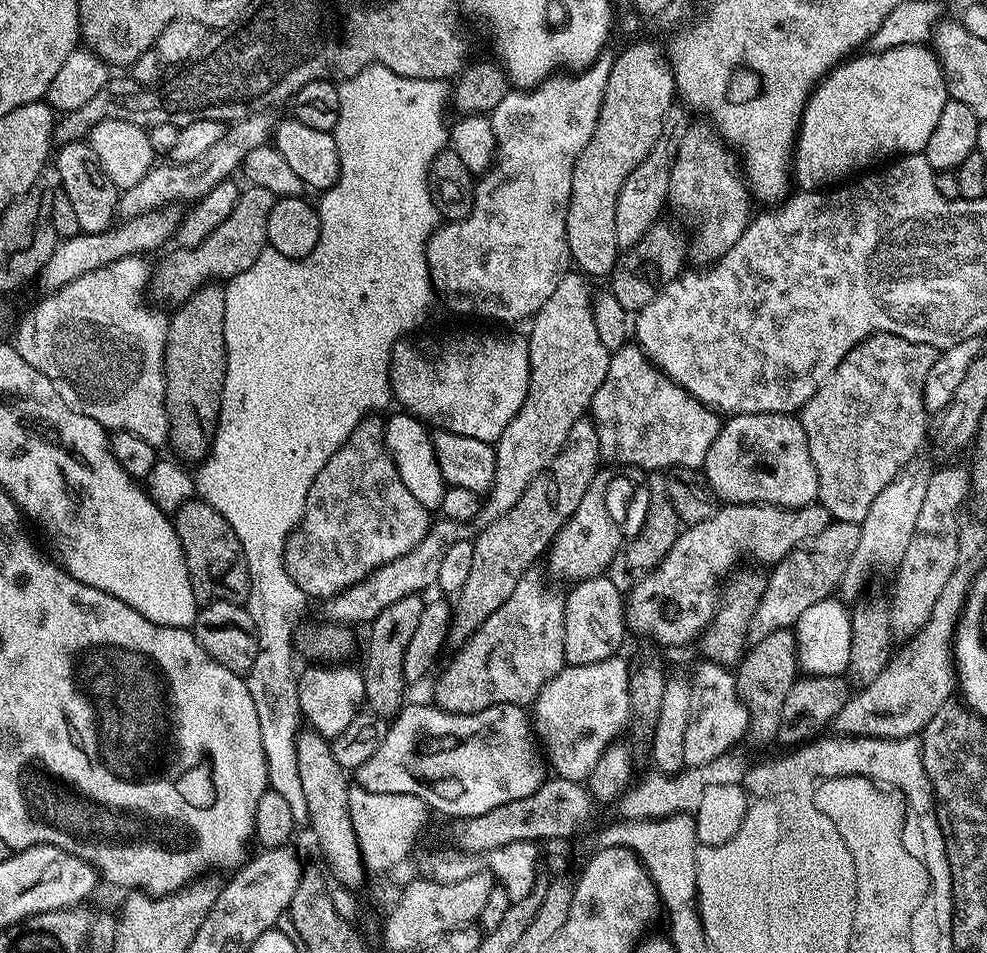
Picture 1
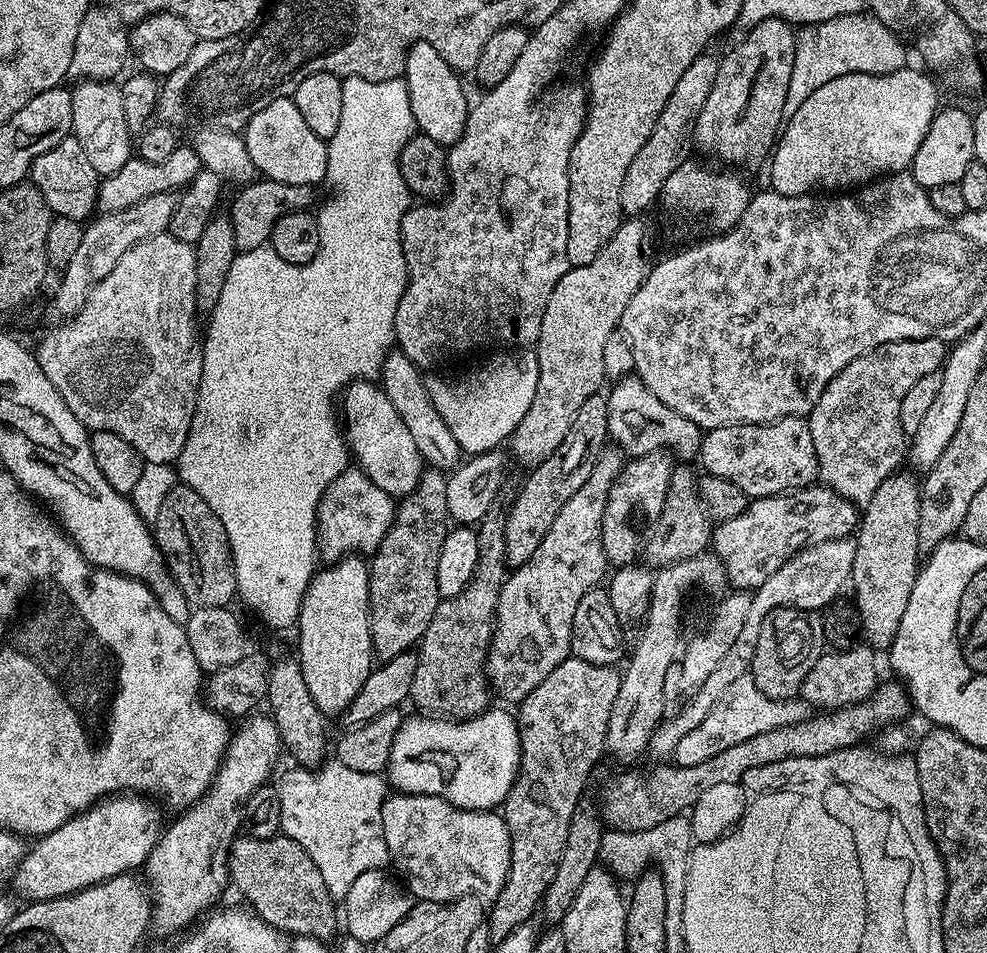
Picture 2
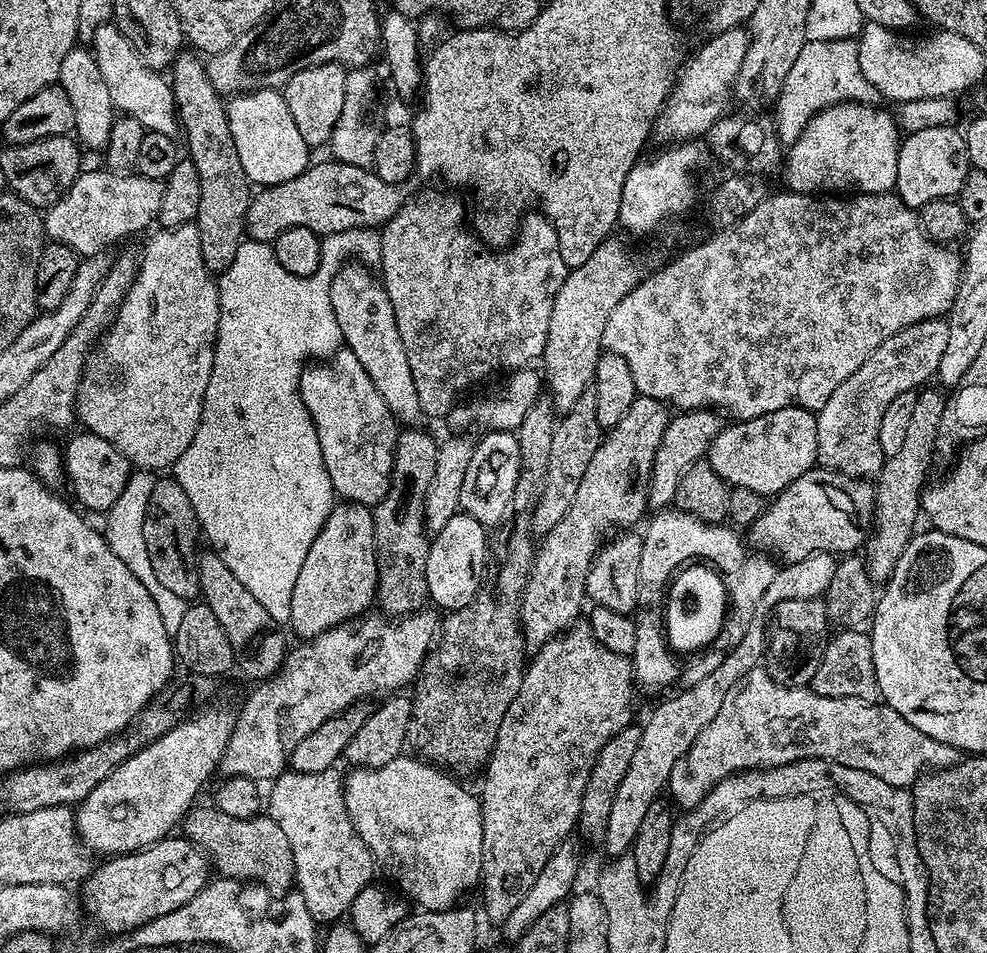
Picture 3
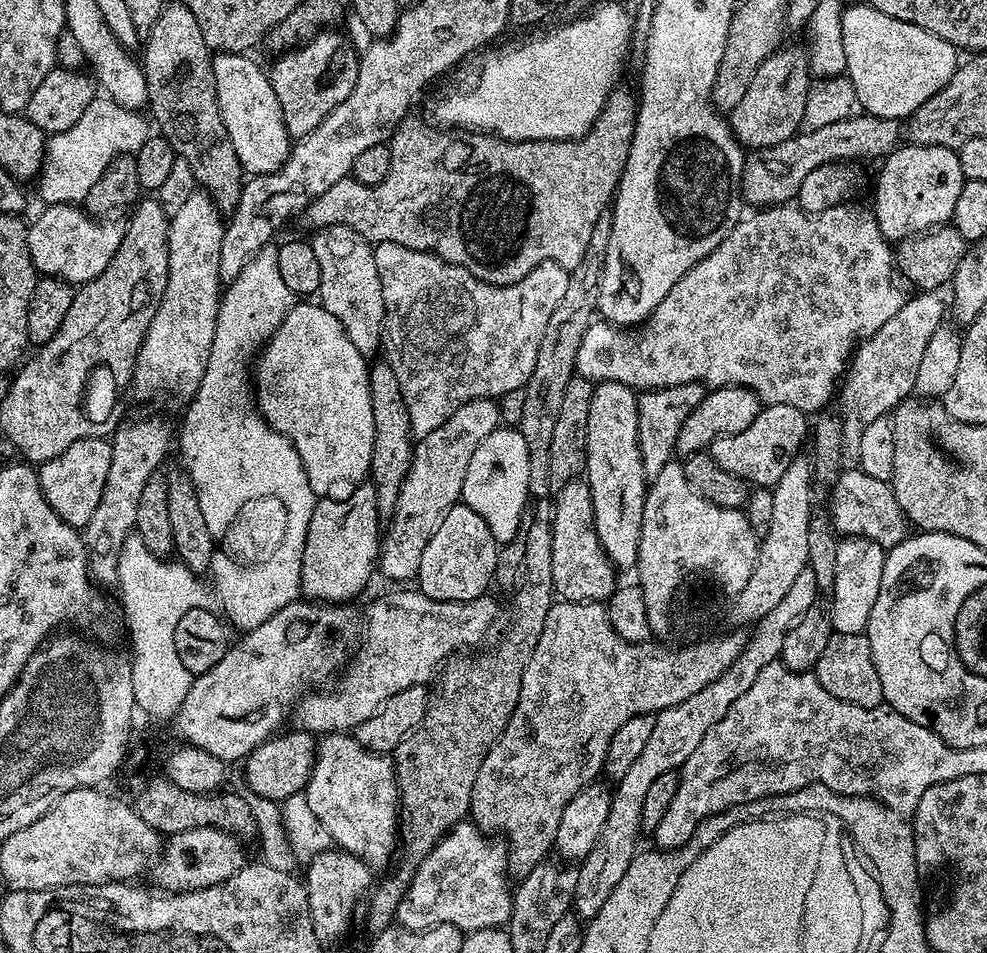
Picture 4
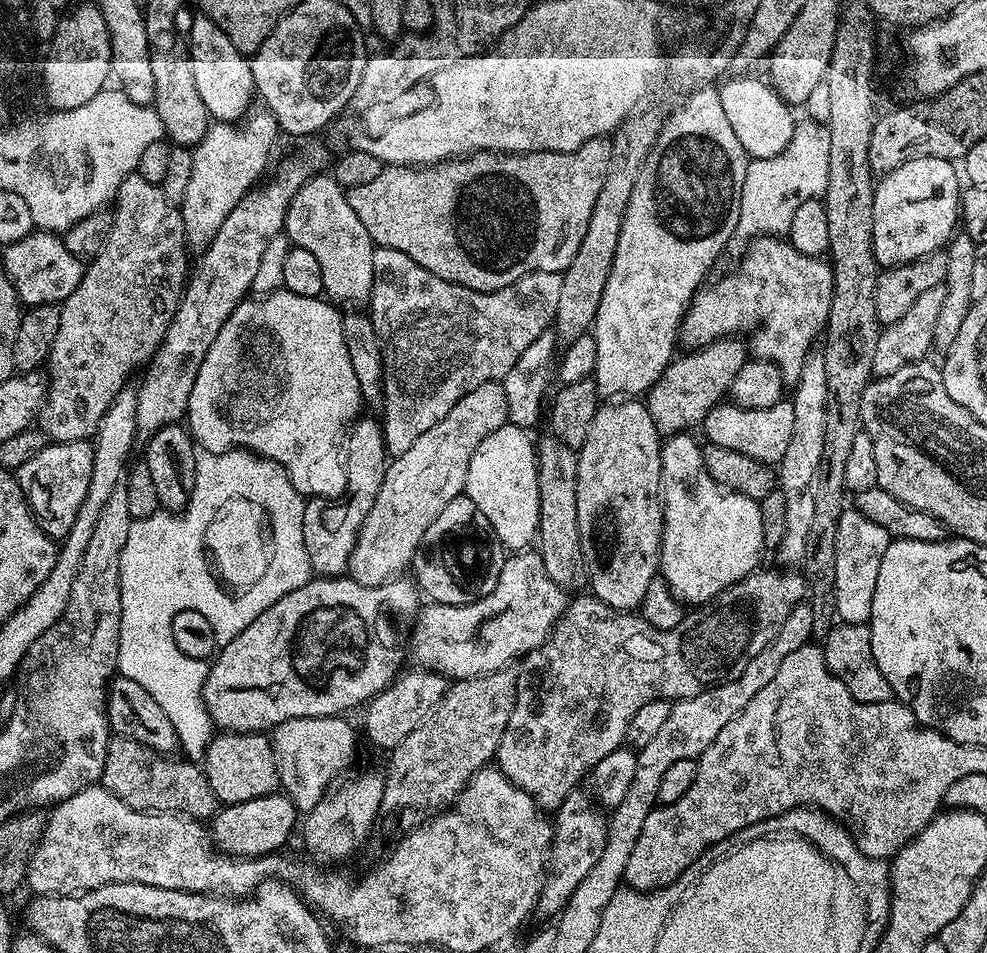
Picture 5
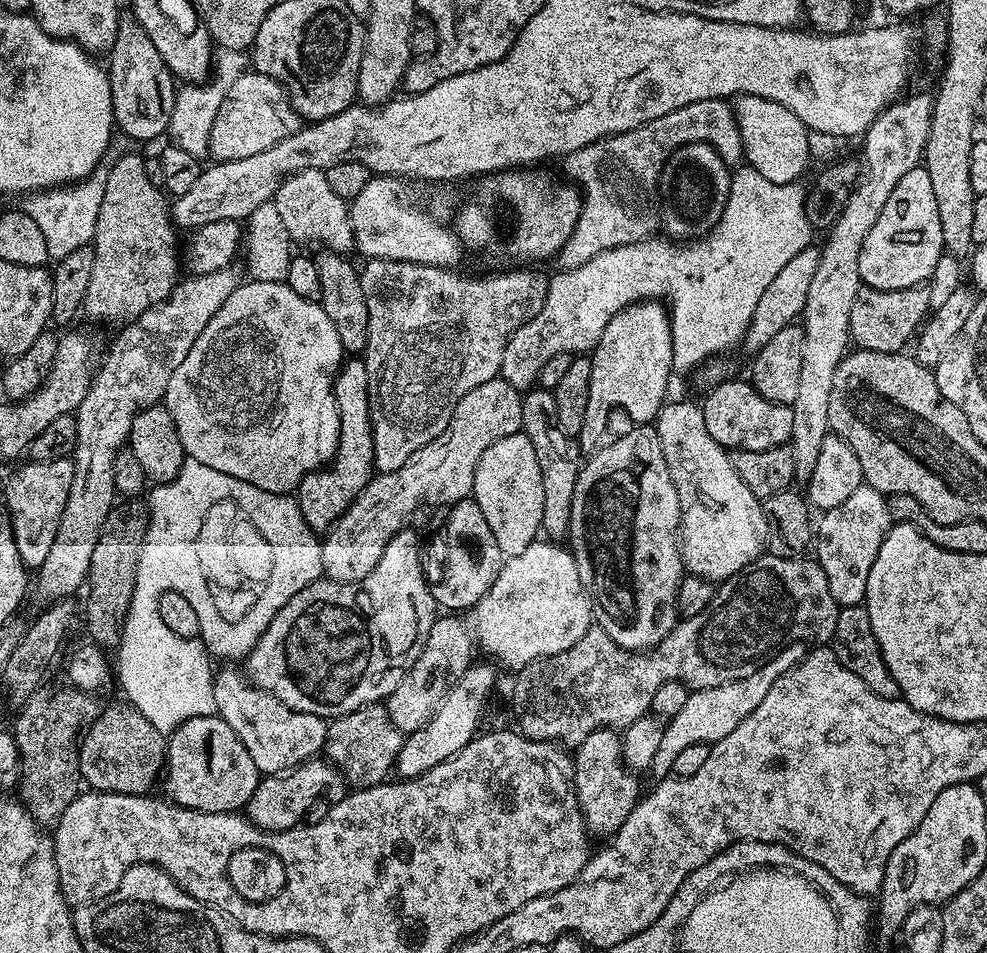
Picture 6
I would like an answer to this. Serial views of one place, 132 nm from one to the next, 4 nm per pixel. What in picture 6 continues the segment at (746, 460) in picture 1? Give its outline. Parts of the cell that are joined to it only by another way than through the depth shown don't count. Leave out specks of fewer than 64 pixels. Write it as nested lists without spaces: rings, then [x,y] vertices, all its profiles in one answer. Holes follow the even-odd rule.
[[[729,378],[721,384],[712,384],[709,389],[708,397],[702,400],[706,430],[710,430],[710,438],[714,438],[714,442],[718,442],[723,448],[729,450],[770,450],[774,446],[782,446],[791,441],[794,434],[794,410],[789,405],[770,402],[768,398],[762,398],[762,394],[758,394],[756,387],[747,379]]]

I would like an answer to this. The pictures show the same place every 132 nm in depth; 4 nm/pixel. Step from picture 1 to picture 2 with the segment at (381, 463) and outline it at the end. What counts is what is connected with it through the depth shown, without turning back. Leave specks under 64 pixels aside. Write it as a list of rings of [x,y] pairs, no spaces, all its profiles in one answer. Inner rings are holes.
[[[349,466],[322,494],[316,511],[316,550],[325,565],[335,564],[344,556],[371,554],[386,538],[396,517],[397,501],[382,486],[374,486],[363,468]]]

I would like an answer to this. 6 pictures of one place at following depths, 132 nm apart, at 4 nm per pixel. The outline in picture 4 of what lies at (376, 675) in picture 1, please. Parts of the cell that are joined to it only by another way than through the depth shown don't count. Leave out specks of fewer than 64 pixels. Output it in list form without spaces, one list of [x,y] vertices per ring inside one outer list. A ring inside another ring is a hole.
[[[386,362],[373,363],[368,369],[370,407],[374,409],[374,454],[370,483],[376,490],[376,501],[381,517],[391,517],[402,490],[402,482],[412,465],[414,437],[410,426],[410,414],[406,410],[406,398],[402,398],[402,386],[394,370]]]

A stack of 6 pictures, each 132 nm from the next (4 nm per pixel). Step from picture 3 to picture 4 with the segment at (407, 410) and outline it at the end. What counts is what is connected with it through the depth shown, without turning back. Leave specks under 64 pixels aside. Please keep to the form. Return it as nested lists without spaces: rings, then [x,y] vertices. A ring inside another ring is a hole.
[[[341,224],[315,229],[311,235],[310,243],[322,270],[318,303],[342,322],[346,338],[358,346],[360,353],[365,358],[372,358],[375,352],[381,351],[384,335],[382,282],[378,282],[378,266],[374,266],[373,245],[362,238],[362,234],[350,230],[350,226]]]

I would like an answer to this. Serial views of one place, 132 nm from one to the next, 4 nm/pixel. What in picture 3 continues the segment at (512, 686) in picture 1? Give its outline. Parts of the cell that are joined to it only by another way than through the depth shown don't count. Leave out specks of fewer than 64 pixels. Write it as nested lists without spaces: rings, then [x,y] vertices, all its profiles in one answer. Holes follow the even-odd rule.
[[[637,395],[636,400],[630,402],[630,410],[622,414],[613,428],[603,433],[598,450],[594,450],[594,458],[590,458],[590,466],[586,466],[586,474],[582,474],[582,482],[578,482],[570,510],[566,510],[562,522],[558,522],[554,530],[542,537],[536,557],[532,559],[532,569],[520,603],[520,628],[529,649],[541,648],[545,642],[573,627],[581,619],[580,607],[586,604],[586,578],[602,541],[617,530],[631,529],[640,519],[645,519],[644,511],[650,508],[648,487],[652,485],[654,454],[658,454],[658,442],[662,442],[662,434],[666,434],[669,419],[669,405],[663,404],[658,398]]]

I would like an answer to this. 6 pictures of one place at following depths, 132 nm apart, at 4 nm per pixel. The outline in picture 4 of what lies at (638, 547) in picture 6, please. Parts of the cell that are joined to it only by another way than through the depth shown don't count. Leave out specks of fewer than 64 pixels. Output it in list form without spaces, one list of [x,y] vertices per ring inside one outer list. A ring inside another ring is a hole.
[[[613,380],[599,381],[593,387],[590,398],[590,422],[586,422],[586,454],[588,466],[586,479],[594,506],[594,526],[604,547],[617,569],[635,569],[638,546],[642,538],[642,510],[648,497],[649,477],[644,474],[644,463],[640,453],[640,427],[638,426],[637,393],[630,386]]]

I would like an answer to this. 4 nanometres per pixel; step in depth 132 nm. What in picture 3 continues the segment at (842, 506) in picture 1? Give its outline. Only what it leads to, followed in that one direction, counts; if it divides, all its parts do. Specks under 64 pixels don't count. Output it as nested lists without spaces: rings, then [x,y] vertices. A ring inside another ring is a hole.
[[[937,318],[898,330],[898,334],[886,338],[886,342],[882,342],[882,346],[878,346],[878,350],[874,350],[874,354],[870,354],[870,358],[866,358],[866,362],[862,362],[830,398],[826,398],[826,406],[815,413],[819,467],[847,476],[872,478],[877,475],[885,462],[884,451],[878,442],[882,414],[886,414],[886,406],[890,406],[898,394],[919,389],[936,376],[949,340],[947,328],[947,319]]]

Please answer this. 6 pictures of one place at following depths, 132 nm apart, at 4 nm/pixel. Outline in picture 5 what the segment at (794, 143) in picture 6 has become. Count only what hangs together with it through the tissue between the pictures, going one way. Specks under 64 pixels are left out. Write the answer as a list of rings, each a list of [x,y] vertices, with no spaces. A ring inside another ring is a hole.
[[[736,76],[733,80],[730,79],[725,79],[719,85],[718,91],[722,98],[722,110],[726,113],[726,119],[734,129],[738,142],[742,142],[753,160],[774,158],[774,154],[782,154],[782,150],[786,150],[786,142],[790,142],[796,129],[793,109],[778,95],[771,83],[763,79],[755,80],[752,76]]]

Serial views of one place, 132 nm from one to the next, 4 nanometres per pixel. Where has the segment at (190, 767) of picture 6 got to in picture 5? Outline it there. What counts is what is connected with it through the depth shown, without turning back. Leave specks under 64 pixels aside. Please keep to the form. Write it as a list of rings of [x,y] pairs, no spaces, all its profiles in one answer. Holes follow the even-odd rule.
[[[225,732],[213,735],[202,761],[204,776],[210,790],[214,790],[221,805],[250,802],[250,798],[262,798],[277,791],[280,775],[276,769],[276,755],[267,735],[251,732]]]

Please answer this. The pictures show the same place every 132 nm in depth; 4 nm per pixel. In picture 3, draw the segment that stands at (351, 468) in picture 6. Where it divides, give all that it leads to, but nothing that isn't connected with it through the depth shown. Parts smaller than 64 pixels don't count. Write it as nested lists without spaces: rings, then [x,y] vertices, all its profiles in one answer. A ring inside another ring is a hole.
[[[340,502],[333,507],[326,518],[322,530],[318,530],[318,538],[314,538],[314,546],[302,561],[302,570],[297,576],[292,576],[290,587],[294,595],[290,597],[290,628],[300,635],[300,638],[311,638],[322,634],[328,628],[339,624],[347,624],[367,613],[376,600],[376,543],[374,542],[374,518],[372,508],[367,504]]]

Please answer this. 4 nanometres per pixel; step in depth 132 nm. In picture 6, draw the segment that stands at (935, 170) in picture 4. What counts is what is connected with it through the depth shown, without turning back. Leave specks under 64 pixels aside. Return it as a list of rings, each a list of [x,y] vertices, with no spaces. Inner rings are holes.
[[[917,166],[910,170],[910,174],[898,178],[898,186],[894,186],[886,206],[882,206],[878,222],[874,222],[870,234],[866,234],[866,242],[862,242],[862,254],[858,254],[861,285],[878,290],[906,290],[910,286],[927,285],[934,274],[934,266],[938,266],[938,258],[942,255],[945,255],[944,239],[942,222],[938,222],[938,202],[934,202],[934,186],[925,168]]]

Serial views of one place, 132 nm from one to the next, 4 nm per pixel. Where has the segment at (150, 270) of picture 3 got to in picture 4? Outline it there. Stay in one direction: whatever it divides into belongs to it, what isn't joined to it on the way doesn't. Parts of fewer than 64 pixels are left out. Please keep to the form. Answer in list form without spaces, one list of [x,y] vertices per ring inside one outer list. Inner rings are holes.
[[[198,190],[194,194],[190,194],[189,200],[182,205],[182,210],[178,210],[178,214],[174,214],[168,221],[168,285],[162,294],[162,302],[146,330],[146,338],[142,342],[136,364],[132,368],[131,391],[136,391],[144,400],[158,395],[159,392],[177,392],[182,398],[181,401],[187,402],[191,400],[198,390],[198,386],[202,382],[202,374],[206,374],[206,362],[210,358],[210,346],[214,346],[214,326],[218,322],[218,310],[220,309],[220,297],[222,295],[222,281],[220,271],[218,270],[218,254],[222,254],[222,238],[224,237],[225,223],[225,217],[220,209],[216,207],[216,203],[212,201],[211,196],[204,190]]]

